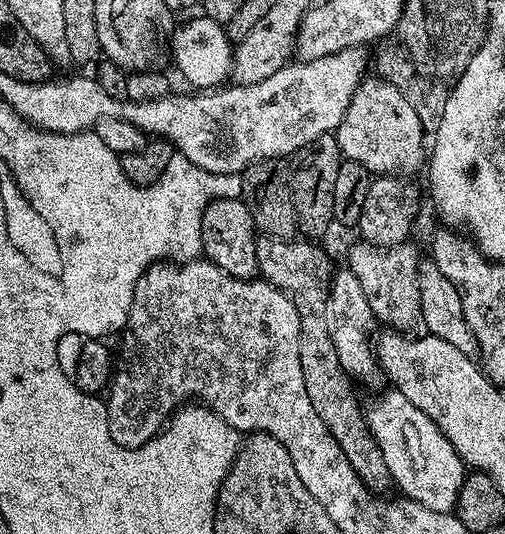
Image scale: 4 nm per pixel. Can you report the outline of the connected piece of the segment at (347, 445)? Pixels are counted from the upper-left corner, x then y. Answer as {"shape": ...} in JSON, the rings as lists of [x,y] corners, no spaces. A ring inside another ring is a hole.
{"shape":[[[270,237],[256,238],[257,261],[259,262],[258,274],[268,283],[272,283],[278,291],[283,291],[293,301],[297,309],[297,317],[301,321],[301,333],[299,334],[299,352],[301,353],[301,369],[305,373],[305,389],[309,393],[309,401],[313,401],[313,409],[317,409],[317,417],[325,421],[329,433],[341,445],[341,453],[349,457],[357,477],[366,487],[370,487],[376,493],[386,492],[386,487],[392,486],[391,474],[385,465],[385,457],[373,437],[370,427],[367,426],[367,417],[364,408],[359,408],[355,400],[355,391],[351,388],[352,376],[343,368],[343,362],[339,360],[339,348],[335,345],[335,338],[331,336],[331,325],[329,322],[329,296],[331,293],[331,281],[333,278],[333,266],[331,259],[318,246],[315,241],[308,241],[299,237],[294,241],[291,239],[277,239]]]}

